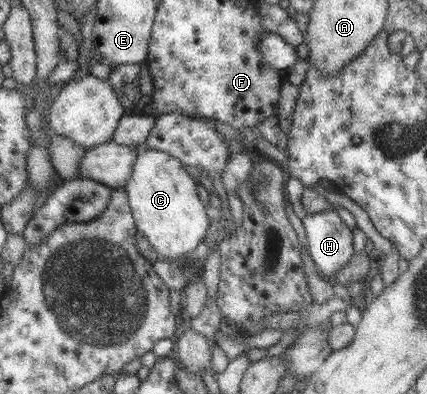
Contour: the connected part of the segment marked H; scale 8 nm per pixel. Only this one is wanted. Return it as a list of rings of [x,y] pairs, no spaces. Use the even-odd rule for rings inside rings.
[[[334,210],[307,214],[301,221],[311,261],[318,271],[332,278],[354,253],[352,230]]]

